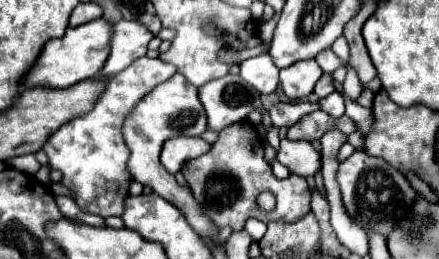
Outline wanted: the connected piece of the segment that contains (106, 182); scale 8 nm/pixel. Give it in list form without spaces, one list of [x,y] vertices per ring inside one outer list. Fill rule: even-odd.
[[[140,57],[124,71],[116,73],[106,91],[96,101],[94,109],[82,117],[72,119],[62,125],[44,145],[44,153],[50,159],[50,167],[62,171],[62,183],[74,193],[74,201],[82,211],[94,213],[100,217],[120,215],[122,203],[128,195],[128,185],[132,181],[126,161],[130,157],[130,149],[122,137],[122,121],[130,109],[156,85],[168,81],[176,73],[172,63],[164,63],[162,59]]]

